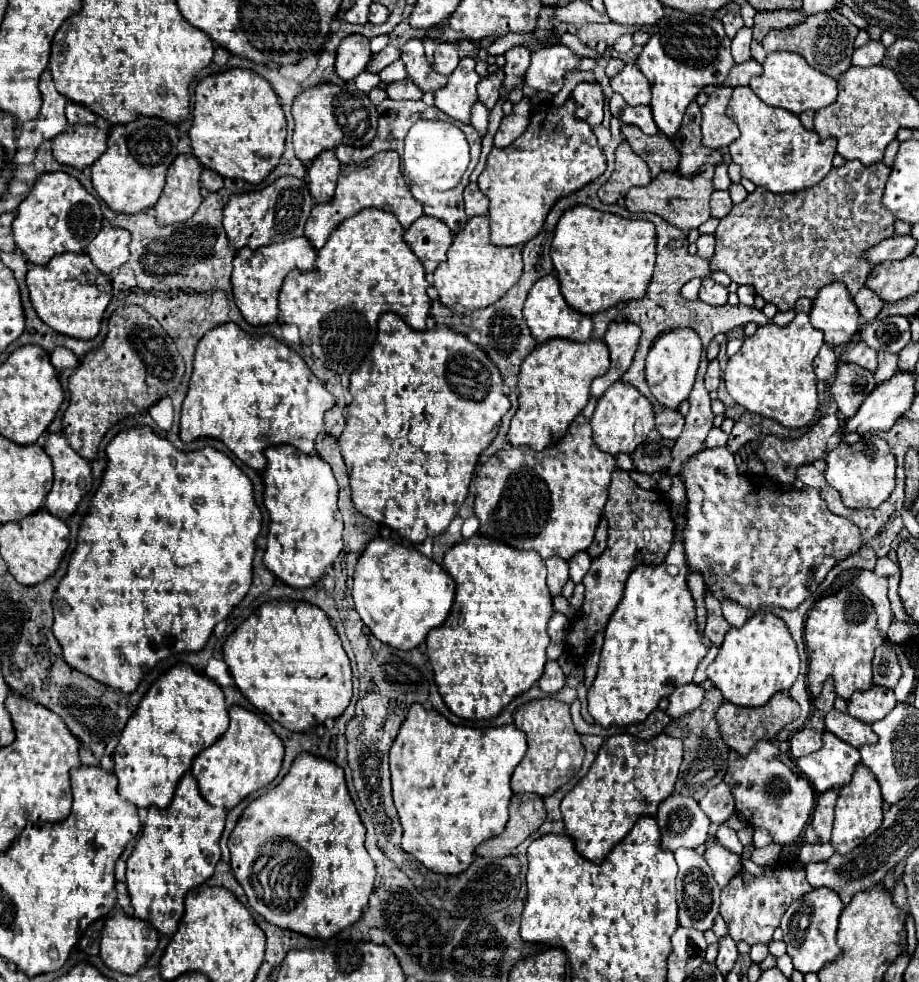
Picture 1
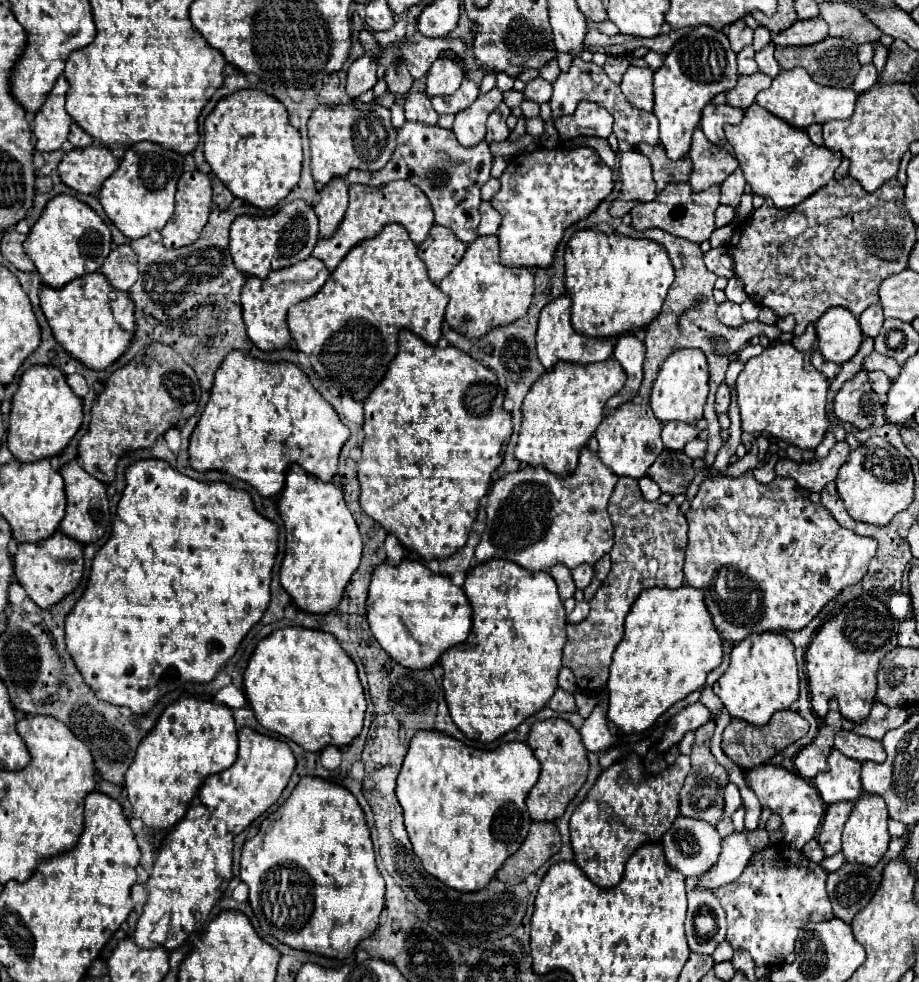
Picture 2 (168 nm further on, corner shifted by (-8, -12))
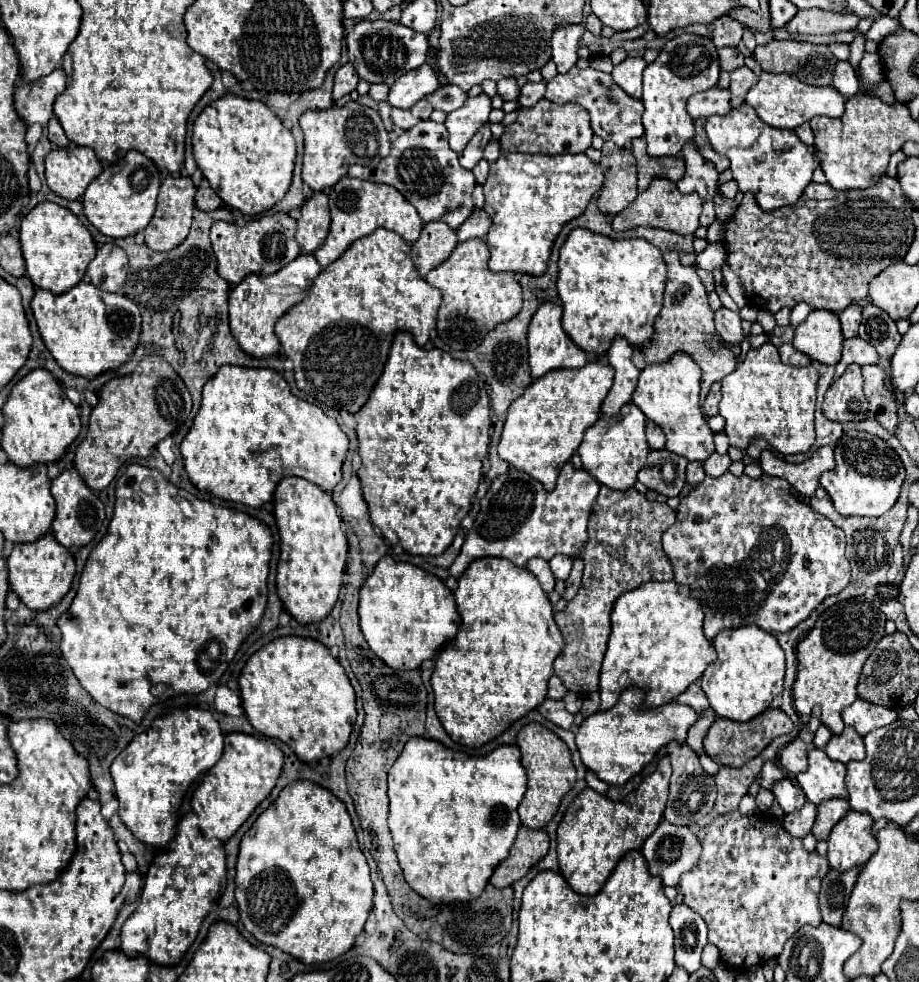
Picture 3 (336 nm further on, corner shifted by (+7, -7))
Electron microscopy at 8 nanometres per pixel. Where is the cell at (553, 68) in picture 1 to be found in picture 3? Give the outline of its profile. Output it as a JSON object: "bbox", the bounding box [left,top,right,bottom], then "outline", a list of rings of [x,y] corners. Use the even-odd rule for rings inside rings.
{"bbox":[545,67,643,147],"outline":[[[573,67],[567,75],[557,75],[547,83],[545,99],[565,105],[565,103],[579,103],[589,111],[591,129],[595,135],[599,135],[605,141],[613,141],[617,147],[625,147],[631,139],[643,135],[643,103],[641,100],[629,97],[613,79],[609,73],[595,71],[591,67],[577,69]]]}

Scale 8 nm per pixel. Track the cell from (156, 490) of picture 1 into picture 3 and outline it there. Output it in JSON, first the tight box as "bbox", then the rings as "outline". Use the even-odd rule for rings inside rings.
{"bbox":[59,465,273,723],"outline":[[[129,465],[125,475],[117,481],[115,489],[115,515],[109,523],[107,535],[101,539],[101,543],[91,551],[83,575],[79,579],[77,595],[69,607],[67,613],[59,619],[59,629],[63,633],[61,639],[61,651],[67,659],[69,667],[73,669],[75,677],[83,685],[83,689],[103,707],[111,709],[113,713],[119,713],[123,717],[133,719],[135,723],[141,723],[147,709],[159,701],[165,701],[173,695],[185,695],[185,693],[203,693],[207,687],[215,685],[229,663],[233,661],[237,649],[241,643],[261,625],[263,611],[267,605],[267,575],[269,575],[269,563],[271,563],[271,549],[273,549],[273,535],[269,527],[253,517],[249,517],[243,511],[233,511],[229,507],[221,507],[215,503],[201,501],[187,493],[185,489],[179,489],[171,485],[159,471],[147,469],[141,465]]]}

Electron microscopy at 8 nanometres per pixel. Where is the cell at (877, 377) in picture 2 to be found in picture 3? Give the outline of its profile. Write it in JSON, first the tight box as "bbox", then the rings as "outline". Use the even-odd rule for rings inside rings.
{"bbox":[863,365,897,433],"outline":[[[865,365],[863,367],[865,377],[865,397],[869,401],[869,411],[873,417],[889,431],[895,433],[897,429],[897,403],[895,393],[885,383],[885,371],[879,365]]]}

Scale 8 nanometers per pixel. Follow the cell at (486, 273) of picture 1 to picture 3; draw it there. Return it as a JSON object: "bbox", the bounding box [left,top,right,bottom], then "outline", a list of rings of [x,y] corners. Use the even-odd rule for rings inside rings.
{"bbox":[425,239,523,349],"outline":[[[467,239],[455,247],[449,259],[431,269],[425,281],[443,291],[443,303],[437,319],[437,333],[451,349],[477,349],[489,329],[517,315],[523,305],[521,285],[511,273],[493,273],[487,267],[489,249],[485,239]]]}

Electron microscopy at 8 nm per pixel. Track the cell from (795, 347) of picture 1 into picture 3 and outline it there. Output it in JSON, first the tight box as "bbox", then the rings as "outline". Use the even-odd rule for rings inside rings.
{"bbox":[719,343,819,455],"outline":[[[765,343],[757,349],[749,349],[737,371],[723,379],[723,399],[719,413],[725,417],[725,435],[733,447],[747,449],[747,439],[765,439],[775,451],[783,455],[807,453],[815,443],[813,411],[815,411],[815,387],[819,371],[809,367],[785,365],[779,359],[777,347]]]}

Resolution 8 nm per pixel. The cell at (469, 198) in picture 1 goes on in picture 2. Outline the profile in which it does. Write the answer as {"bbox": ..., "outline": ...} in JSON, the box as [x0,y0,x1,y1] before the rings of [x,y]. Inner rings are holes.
{"bbox":[478,202,502,236],"outline":[[[482,202],[480,204],[480,226],[478,226],[478,234],[480,236],[488,236],[488,234],[498,234],[498,228],[500,228],[500,222],[502,222],[502,216],[492,208],[490,202]]]}

